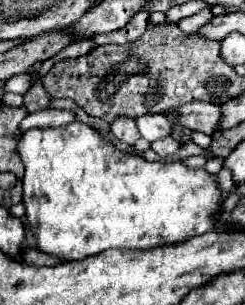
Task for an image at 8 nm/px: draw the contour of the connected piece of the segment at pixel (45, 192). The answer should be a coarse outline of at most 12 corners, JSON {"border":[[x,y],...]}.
{"border":[[75,120],[17,152],[39,250],[85,260],[209,232],[217,176]]}

